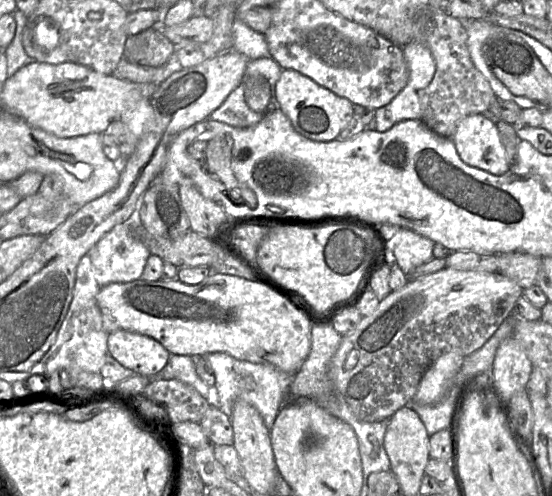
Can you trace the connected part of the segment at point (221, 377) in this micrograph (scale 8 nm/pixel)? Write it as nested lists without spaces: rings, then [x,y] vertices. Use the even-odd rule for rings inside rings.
[[[216,352],[203,355],[215,375],[213,401],[227,415],[231,415],[236,400],[244,400],[257,409],[266,428],[270,431],[278,411],[288,401],[288,387],[294,374],[283,372],[269,364],[238,360],[227,353]]]

